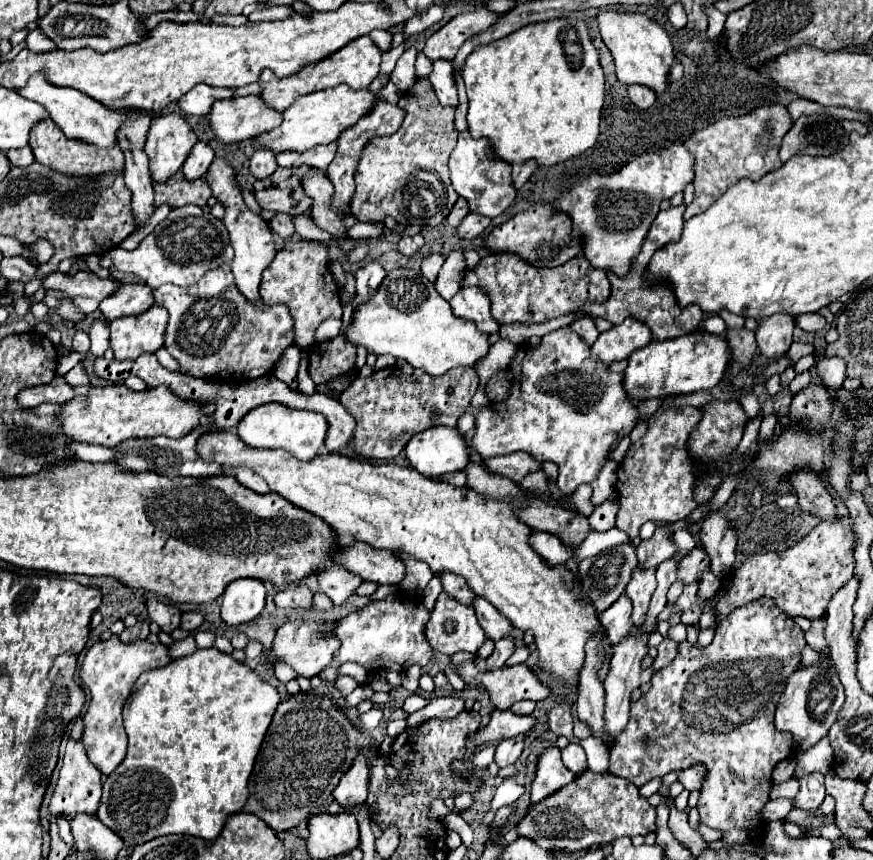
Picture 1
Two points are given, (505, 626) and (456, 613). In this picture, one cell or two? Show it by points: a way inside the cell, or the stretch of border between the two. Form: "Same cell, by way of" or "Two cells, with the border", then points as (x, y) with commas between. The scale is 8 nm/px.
Two cells, with the border (471, 605), (473, 607), (473, 610), (475, 611), (477, 620), (479, 621), (481, 628), (485, 631), (487, 638)

